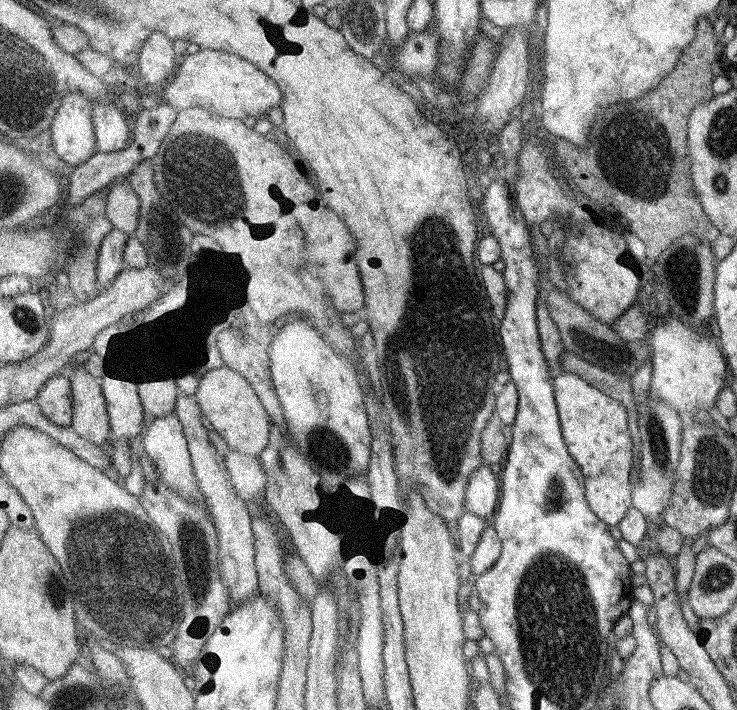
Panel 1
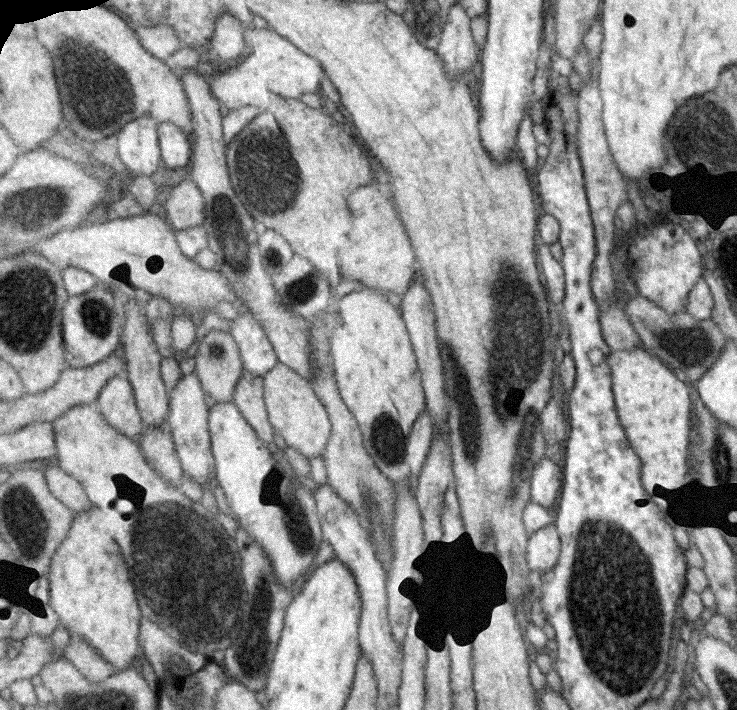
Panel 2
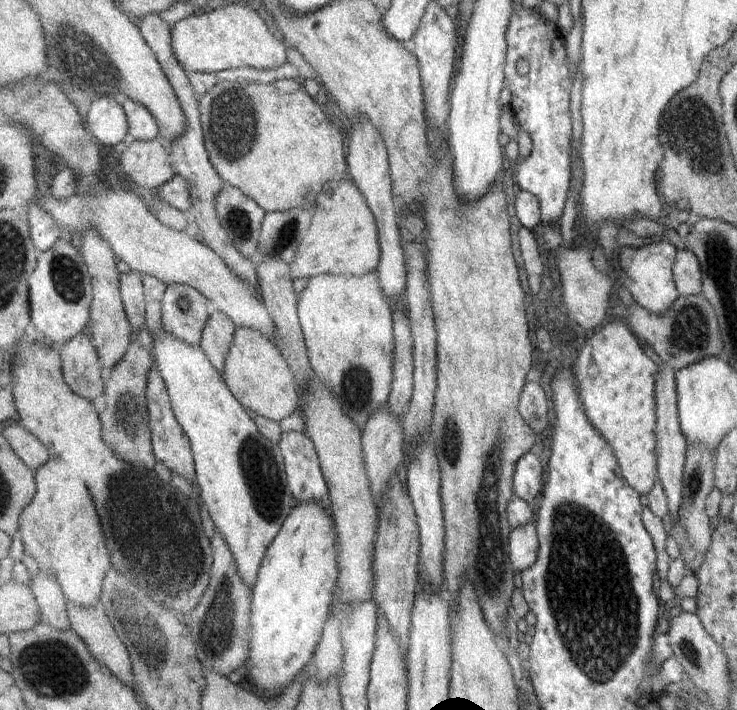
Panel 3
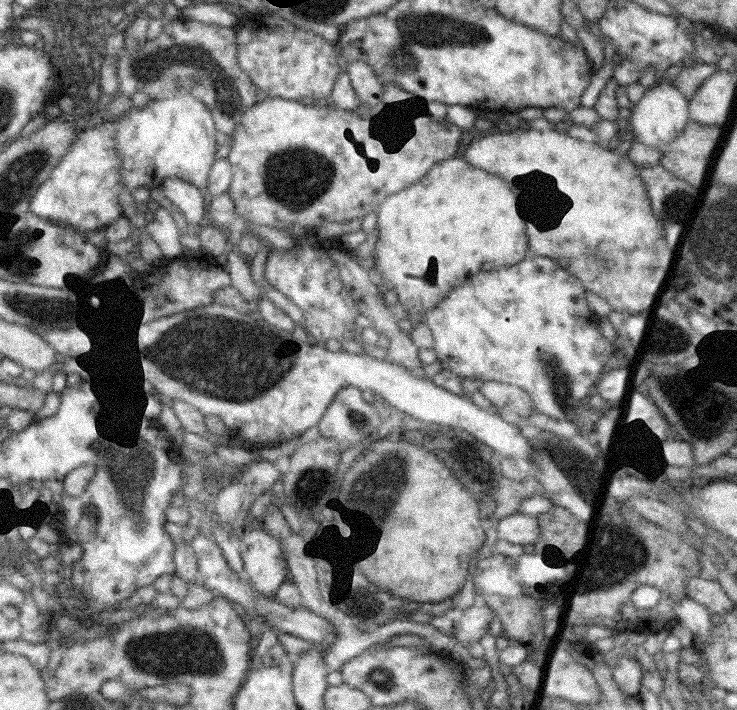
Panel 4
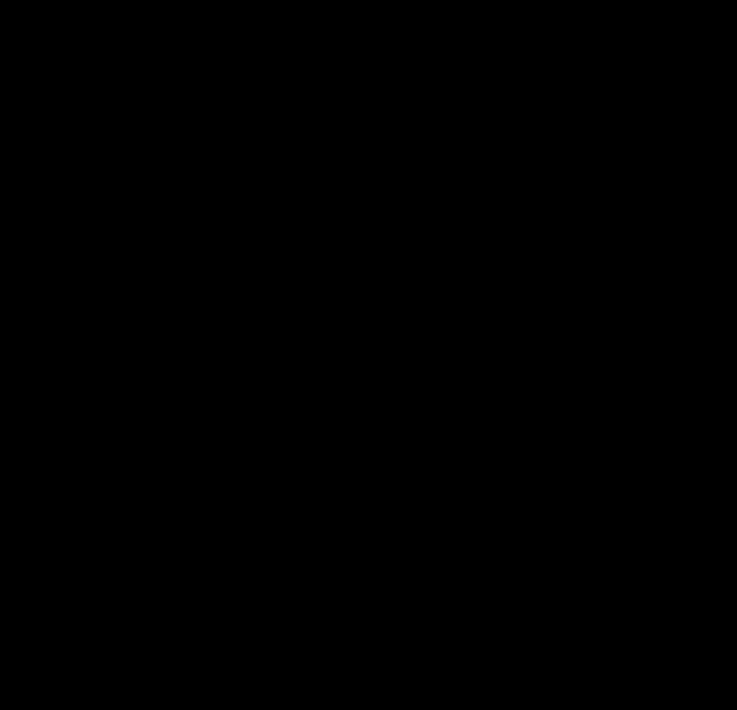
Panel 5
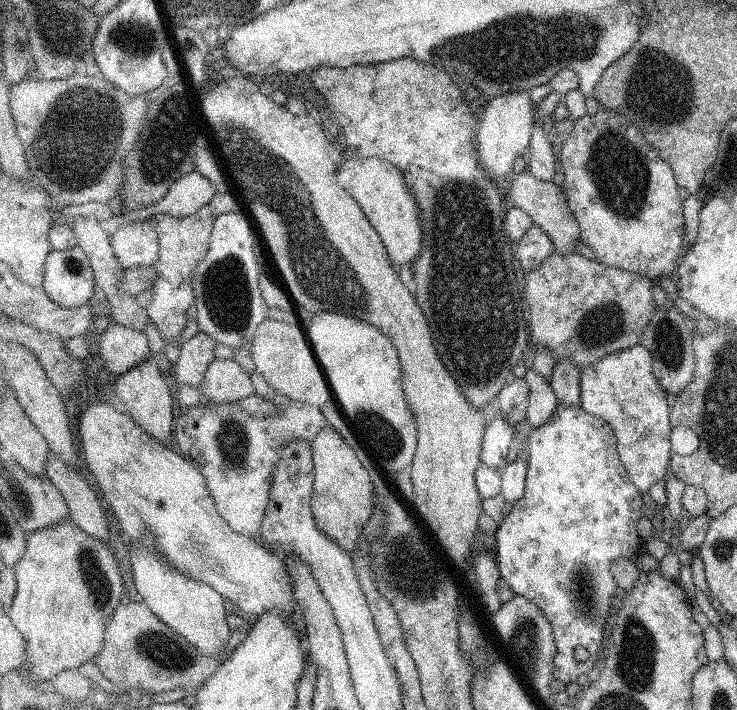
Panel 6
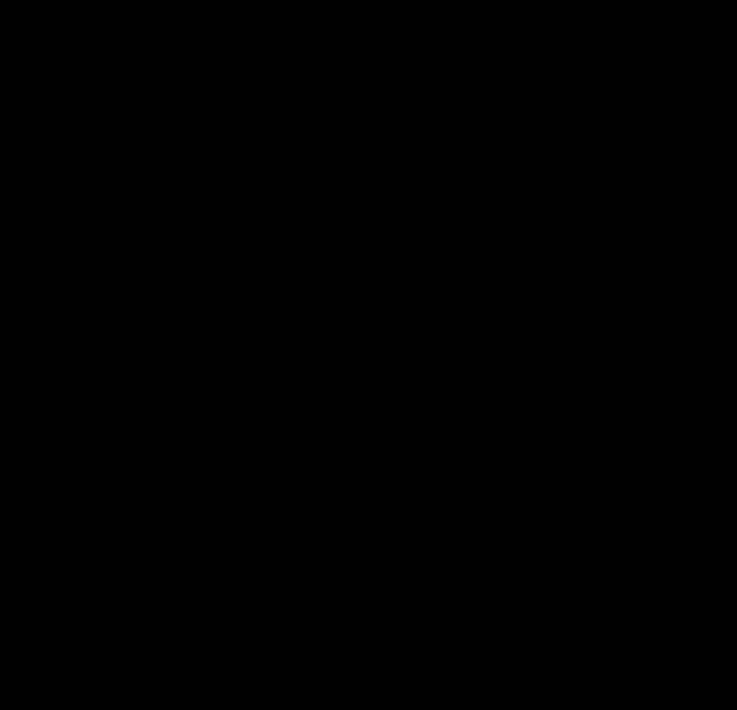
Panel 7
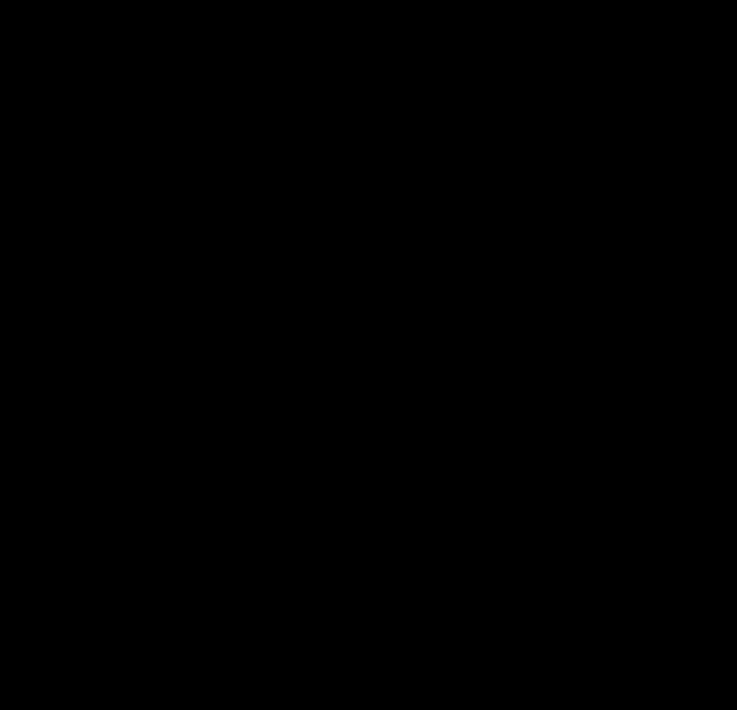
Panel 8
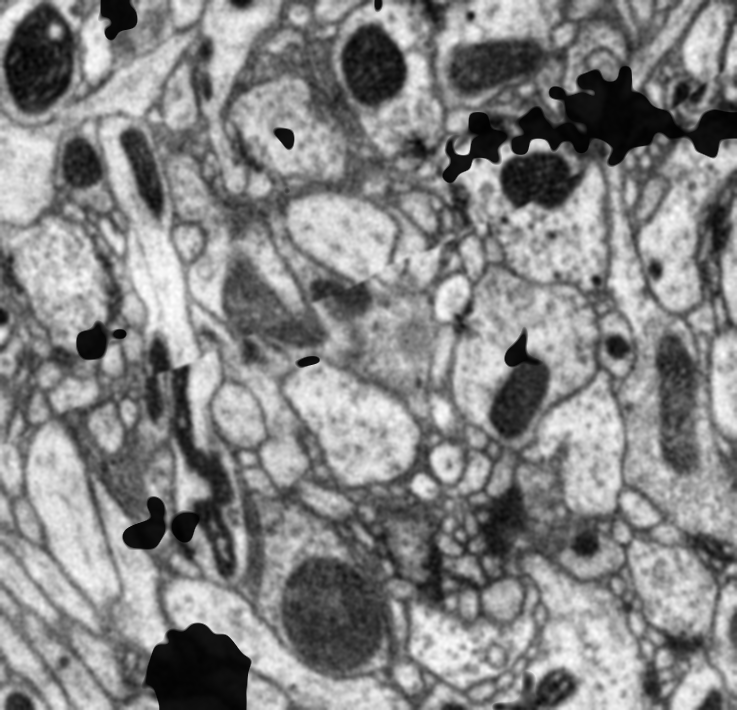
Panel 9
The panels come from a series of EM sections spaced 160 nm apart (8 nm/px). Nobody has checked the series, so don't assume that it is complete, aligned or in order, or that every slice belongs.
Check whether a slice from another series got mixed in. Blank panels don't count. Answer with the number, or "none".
4

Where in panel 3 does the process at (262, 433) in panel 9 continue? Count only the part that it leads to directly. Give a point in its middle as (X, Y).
(257, 372)

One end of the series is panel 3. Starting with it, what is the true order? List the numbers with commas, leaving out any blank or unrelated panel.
3, 2, 1, 6, 9

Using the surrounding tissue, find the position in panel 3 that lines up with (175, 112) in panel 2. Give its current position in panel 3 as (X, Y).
(140, 73)

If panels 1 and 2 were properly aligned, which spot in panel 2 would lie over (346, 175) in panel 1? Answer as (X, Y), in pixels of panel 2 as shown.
(401, 155)

